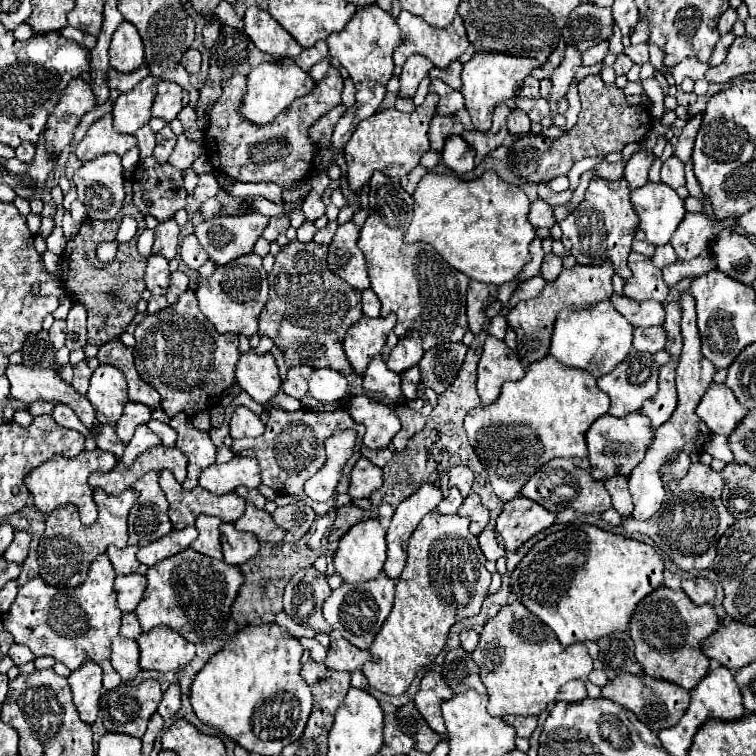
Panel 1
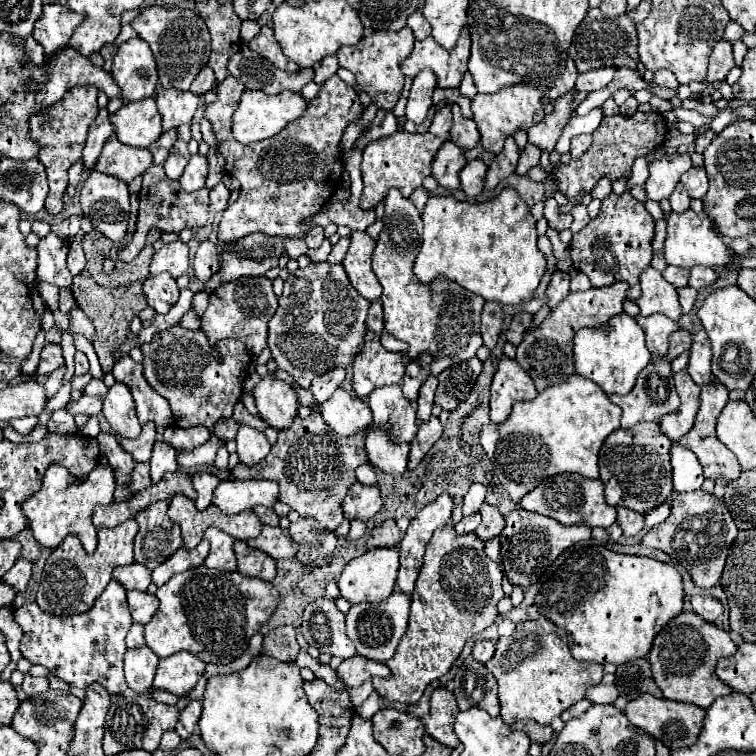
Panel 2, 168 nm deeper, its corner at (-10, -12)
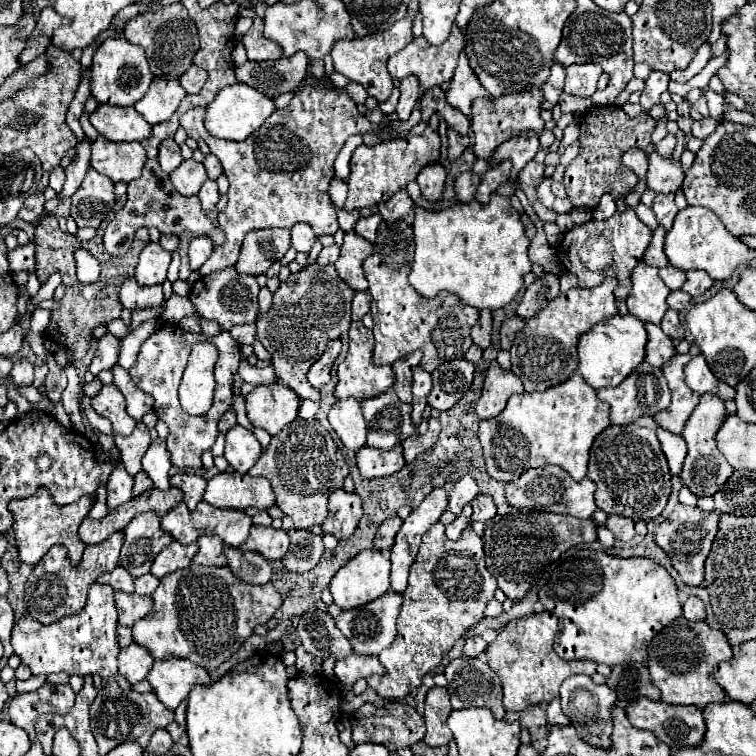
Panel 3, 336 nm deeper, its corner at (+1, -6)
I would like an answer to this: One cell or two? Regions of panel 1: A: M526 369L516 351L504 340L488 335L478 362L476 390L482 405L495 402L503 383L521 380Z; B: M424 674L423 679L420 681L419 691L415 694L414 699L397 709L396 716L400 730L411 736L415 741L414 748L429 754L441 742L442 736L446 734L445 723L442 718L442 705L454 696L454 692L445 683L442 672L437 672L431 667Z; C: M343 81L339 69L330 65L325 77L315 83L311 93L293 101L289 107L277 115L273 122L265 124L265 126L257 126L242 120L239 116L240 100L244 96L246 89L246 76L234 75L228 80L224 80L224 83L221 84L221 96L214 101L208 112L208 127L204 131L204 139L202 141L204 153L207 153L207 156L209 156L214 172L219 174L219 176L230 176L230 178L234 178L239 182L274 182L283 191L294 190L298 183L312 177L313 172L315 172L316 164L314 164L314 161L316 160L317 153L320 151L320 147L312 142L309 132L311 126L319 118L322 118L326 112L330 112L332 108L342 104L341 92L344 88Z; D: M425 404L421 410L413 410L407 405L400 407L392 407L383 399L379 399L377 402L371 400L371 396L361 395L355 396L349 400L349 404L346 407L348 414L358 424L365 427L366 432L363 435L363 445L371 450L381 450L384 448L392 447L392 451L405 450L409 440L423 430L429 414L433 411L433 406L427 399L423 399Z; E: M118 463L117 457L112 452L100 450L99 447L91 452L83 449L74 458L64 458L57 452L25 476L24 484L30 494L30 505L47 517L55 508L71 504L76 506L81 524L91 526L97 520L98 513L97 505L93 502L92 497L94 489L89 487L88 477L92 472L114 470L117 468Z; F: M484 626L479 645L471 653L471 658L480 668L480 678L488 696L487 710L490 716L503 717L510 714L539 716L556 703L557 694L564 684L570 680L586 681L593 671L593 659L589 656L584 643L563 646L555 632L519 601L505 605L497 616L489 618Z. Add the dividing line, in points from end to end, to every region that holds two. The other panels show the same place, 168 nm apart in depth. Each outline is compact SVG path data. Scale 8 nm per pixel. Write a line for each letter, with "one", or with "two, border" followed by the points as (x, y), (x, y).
A: one
B: two, border (412, 700), (424, 721), (441, 737)
C: one
D: two, border (392, 407), (391, 409), (400, 421), (401, 427), (392, 438), (391, 445)
E: one
F: one

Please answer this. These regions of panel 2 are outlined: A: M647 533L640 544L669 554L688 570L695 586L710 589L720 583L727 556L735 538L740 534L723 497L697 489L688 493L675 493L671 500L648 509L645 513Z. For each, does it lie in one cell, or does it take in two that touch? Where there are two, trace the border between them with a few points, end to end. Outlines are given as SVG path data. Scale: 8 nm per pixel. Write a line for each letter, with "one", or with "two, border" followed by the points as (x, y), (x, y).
A: two, border (671, 500), (669, 503), (670, 514), (663, 521), (647, 529)

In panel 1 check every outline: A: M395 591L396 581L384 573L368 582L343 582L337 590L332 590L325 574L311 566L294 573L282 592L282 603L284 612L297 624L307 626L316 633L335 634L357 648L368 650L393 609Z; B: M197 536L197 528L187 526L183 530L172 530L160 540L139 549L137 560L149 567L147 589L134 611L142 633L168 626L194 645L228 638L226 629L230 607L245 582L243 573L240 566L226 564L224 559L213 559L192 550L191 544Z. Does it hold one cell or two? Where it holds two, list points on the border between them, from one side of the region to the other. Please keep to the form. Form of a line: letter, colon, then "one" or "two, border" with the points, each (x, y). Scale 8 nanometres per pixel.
A: two, border (332, 590), (322, 603), (321, 610), (324, 619), (334, 633)
B: two, border (190, 547), (161, 559), (149, 567)

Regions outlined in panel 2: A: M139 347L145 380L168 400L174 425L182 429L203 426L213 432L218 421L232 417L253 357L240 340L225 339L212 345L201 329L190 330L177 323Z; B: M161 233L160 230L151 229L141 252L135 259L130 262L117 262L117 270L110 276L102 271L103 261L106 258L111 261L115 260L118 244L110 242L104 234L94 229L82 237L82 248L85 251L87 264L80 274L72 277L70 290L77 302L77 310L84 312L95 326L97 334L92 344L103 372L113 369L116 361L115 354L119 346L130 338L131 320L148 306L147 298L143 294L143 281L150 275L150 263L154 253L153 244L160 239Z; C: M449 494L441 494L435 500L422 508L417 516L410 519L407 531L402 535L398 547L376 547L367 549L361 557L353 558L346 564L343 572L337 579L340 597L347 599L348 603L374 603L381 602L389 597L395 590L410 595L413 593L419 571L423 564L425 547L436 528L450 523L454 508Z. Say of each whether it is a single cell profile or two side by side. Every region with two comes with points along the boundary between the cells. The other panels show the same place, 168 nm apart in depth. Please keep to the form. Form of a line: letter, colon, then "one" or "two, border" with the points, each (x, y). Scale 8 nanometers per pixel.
A: one
B: one
C: two, border (397, 548), (399, 564), (395, 579), (395, 589)

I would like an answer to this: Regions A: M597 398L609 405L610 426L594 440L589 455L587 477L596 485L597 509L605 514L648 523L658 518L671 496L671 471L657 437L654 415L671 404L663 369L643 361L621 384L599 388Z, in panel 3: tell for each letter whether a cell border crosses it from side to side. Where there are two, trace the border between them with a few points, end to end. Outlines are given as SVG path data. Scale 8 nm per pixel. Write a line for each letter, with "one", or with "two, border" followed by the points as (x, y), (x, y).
A: two, border (652, 417), (642, 416), (624, 425), (610, 425)

